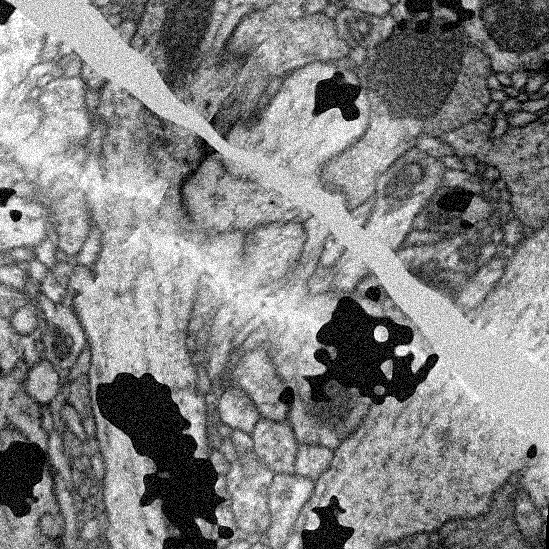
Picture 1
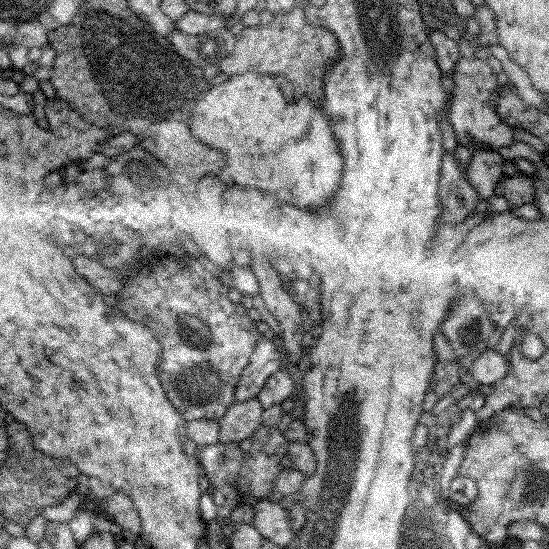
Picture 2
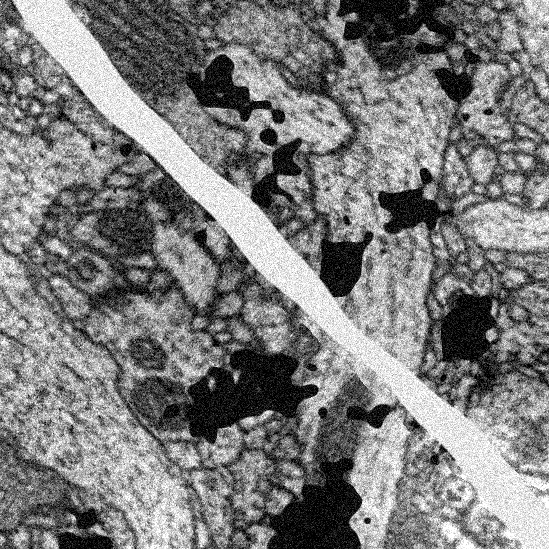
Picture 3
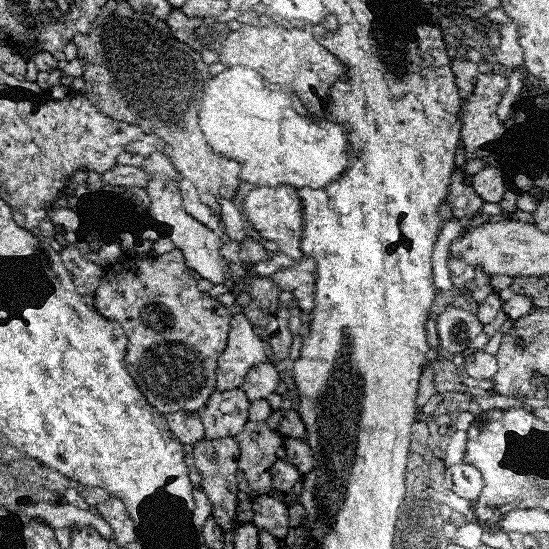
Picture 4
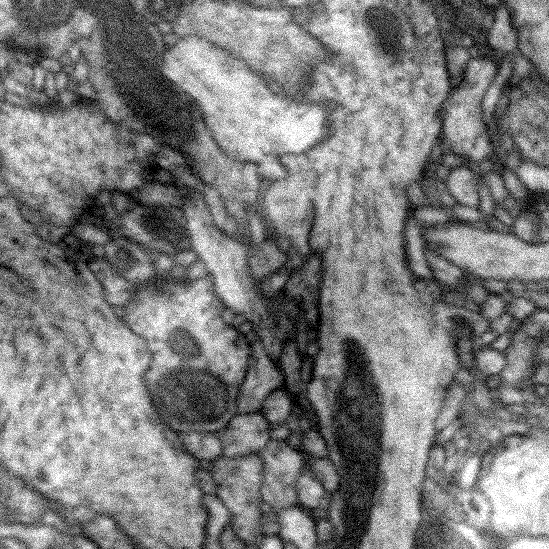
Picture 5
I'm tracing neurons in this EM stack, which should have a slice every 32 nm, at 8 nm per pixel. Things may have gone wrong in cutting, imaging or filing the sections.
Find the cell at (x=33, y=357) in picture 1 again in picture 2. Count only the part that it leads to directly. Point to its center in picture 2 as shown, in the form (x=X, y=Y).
(x=505, y=344)

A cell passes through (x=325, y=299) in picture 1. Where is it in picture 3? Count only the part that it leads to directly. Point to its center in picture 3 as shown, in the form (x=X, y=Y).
(x=231, y=304)

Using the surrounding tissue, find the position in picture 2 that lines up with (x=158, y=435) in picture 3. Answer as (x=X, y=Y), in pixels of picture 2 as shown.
(x=184, y=415)

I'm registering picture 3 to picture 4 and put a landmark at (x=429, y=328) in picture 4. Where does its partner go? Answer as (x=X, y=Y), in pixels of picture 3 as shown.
(x=430, y=297)

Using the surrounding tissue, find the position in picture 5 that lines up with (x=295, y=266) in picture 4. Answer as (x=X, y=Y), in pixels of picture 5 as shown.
(x=302, y=267)

